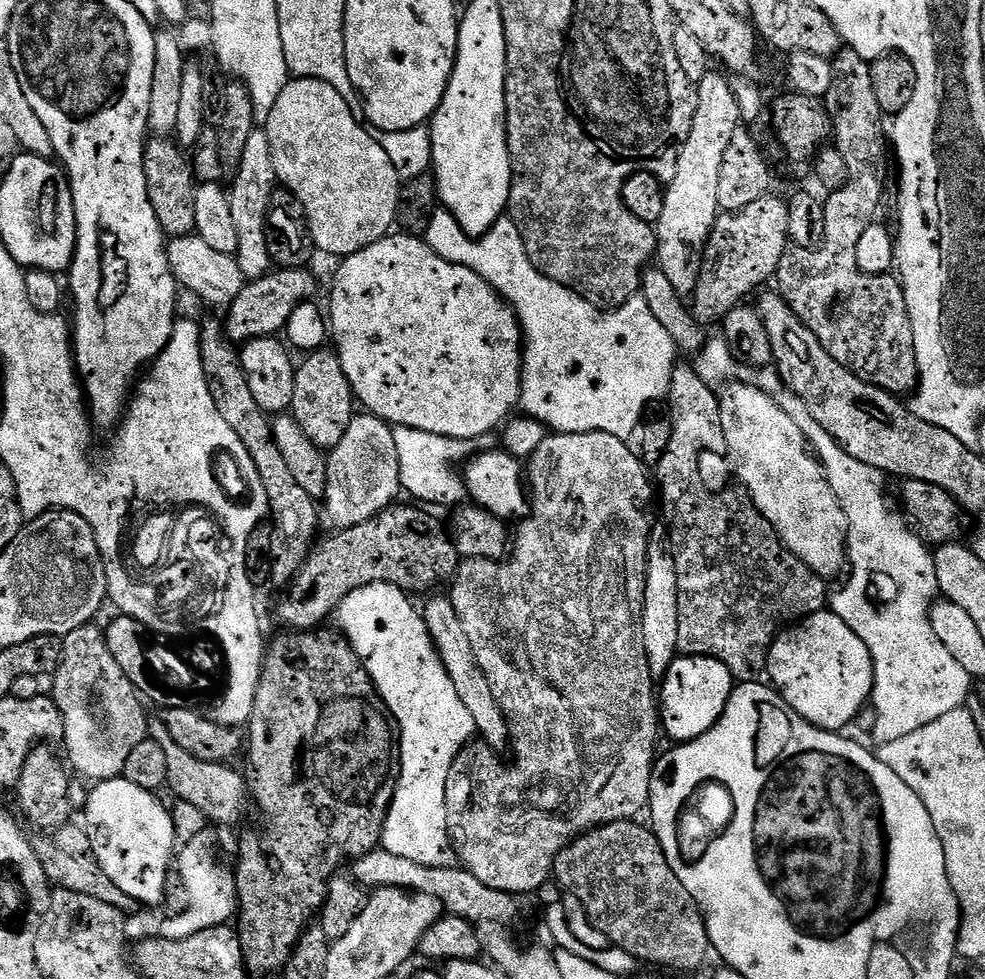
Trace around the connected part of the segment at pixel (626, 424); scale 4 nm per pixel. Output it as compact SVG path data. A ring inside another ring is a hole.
M440 206L437 207L434 218L430 218L430 226L426 233L426 243L432 247L434 254L438 254L458 266L466 266L470 270L474 270L474 274L478 274L496 293L503 296L512 305L512 309L516 311L516 316L520 319L520 327L522 329L522 367L524 369L522 382L520 383L519 407L522 409L525 417L532 417L553 433L605 432L606 434L614 434L619 440L627 441L629 439L628 435L632 432L632 427L636 423L638 423L637 425L641 423L640 415L643 414L644 407L647 404L654 403L655 400L663 401L667 397L668 387L672 381L672 371L676 369L678 363L678 349L674 338L666 332L662 322L658 322L658 318L654 318L654 314L650 312L650 306L644 301L643 295L637 294L633 296L621 308L615 310L596 308L590 302L582 299L577 292L572 292L566 286L546 278L537 270L534 262L530 262L530 258L526 254L526 246L522 242L522 234L518 234L518 226L510 218L502 218L486 235L477 238L475 236L467 236L462 230L462 226L458 226L456 219L448 213L447 208Z

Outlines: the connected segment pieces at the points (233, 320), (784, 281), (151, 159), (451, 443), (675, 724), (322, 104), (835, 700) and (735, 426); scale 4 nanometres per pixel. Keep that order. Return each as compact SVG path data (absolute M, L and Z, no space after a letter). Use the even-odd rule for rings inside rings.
M307 267L281 268L245 283L242 294L238 294L238 298L227 305L228 317L222 320L229 340L237 346L243 346L249 340L275 337L283 333L287 329L290 314L294 314L300 304L309 303L315 297L312 295L316 292L316 280L308 271Z
M844 46L831 63L833 82L823 101L832 114L834 147L842 154L842 158L846 158L848 181L846 186L842 186L842 190L831 193L823 201L825 238L818 250L789 246L784 251L784 257L776 271L774 284L777 284L775 287L778 295L787 302L790 310L794 310L794 314L798 314L798 318L815 334L818 342L822 342L830 358L837 360L846 370L850 370L866 383L878 386L897 398L904 398L915 393L920 375L916 365L914 330L910 326L903 283L892 274L871 276L861 272L855 262L862 233L866 231L866 226L870 226L877 219L876 211L880 208L880 199L884 196L884 182L888 178L890 144L886 139L886 117L874 94L874 82L870 79L872 65L869 61L861 58L852 48ZM835 304L840 304L840 313L832 309Z
M153 135L144 145L144 173L150 206L154 206L154 214L165 237L193 235L196 230L194 194L198 181L192 175L189 157L179 143L168 136Z
M393 427L392 433L394 444L398 446L401 489L405 493L409 492L413 501L419 502L419 508L424 514L443 524L447 523L452 510L445 504L460 506L465 503L466 489L461 468L465 461L477 455L477 441L446 438L442 434L430 434L426 430L413 428Z
M677 655L676 661L670 666L668 672L663 673L664 685L658 688L658 711L663 735L669 736L672 742L687 742L696 740L720 721L720 715L726 710L728 699L734 687L730 670L722 662L712 656L686 656Z
M310 78L289 79L278 102L274 102L274 110L270 110L270 118L263 121L262 130L270 138L270 158L274 158L277 181L305 207L304 219L308 221L309 234L320 252L343 258L358 250L366 250L366 246L393 231L401 178L389 155L334 86Z
M830 610L816 612L813 616L807 616L805 620L801 620L780 633L776 637L776 641L768 647L768 666L766 669L767 679L770 681L771 687L783 696L786 703L793 708L804 720L808 720L816 728L826 729L830 732L842 732L847 725L850 726L856 719L857 715L866 707L872 699L872 687L874 686L874 662L870 650L866 650L866 642L862 642L862 638L858 638L858 634L854 634L854 630L850 630L850 626L846 626L846 622L842 622L842 618L838 618Z
M738 381L727 383L720 396L720 417L727 442L727 469L751 494L752 501L774 526L780 541L816 574L825 580L831 580L841 571L842 574L848 564L849 519L846 518L845 511L842 510L841 503L838 502L837 495L824 474L823 465L810 453L805 435L802 434L801 427L794 422L794 418L790 418L780 404L755 383L744 384Z

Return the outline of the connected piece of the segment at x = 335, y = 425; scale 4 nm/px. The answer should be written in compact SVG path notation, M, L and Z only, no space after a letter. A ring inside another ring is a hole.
M335 351L309 352L301 360L304 361L299 361L294 378L294 402L290 414L298 422L298 426L302 426L302 434L306 434L310 442L314 442L319 448L331 450L338 446L338 442L342 442L342 434L346 434L346 426L350 426L352 421L352 387Z

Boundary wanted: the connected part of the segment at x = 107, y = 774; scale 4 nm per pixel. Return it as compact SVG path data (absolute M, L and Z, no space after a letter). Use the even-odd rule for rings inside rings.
M83 624L61 639L60 664L52 675L50 689L63 722L67 763L91 782L121 777L131 751L148 736L145 705L110 653L103 629L97 626Z

